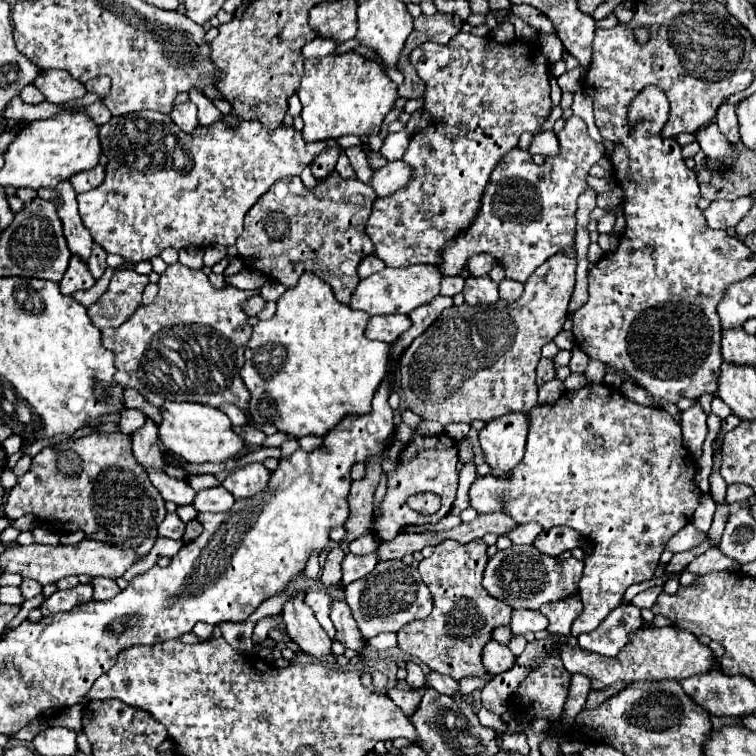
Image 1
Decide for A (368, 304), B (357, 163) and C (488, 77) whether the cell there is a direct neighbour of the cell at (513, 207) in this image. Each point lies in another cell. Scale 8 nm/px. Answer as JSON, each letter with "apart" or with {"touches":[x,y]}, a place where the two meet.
{"A":{"touches":[439,271]},"B":"apart","C":{"touches":[479,205]}}

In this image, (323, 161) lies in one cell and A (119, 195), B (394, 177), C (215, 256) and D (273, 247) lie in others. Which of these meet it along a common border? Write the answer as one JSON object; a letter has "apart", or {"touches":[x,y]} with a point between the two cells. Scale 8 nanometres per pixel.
{"A":{"touches":[316,155]},"B":"apart","C":"apart","D":{"touches":[327,176]}}

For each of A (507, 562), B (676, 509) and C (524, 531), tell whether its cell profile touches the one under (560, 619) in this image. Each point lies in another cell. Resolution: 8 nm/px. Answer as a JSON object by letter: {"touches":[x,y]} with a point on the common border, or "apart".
{"A":{"touches":[557,600]},"B":{"touches":[579,614]},"C":"apart"}

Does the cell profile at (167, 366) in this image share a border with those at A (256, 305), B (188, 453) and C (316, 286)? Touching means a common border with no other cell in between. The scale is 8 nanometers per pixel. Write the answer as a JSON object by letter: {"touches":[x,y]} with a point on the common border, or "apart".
{"A":{"touches":[243,308]},"B":{"touches":[189,401]},"C":{"touches":[241,370]}}

